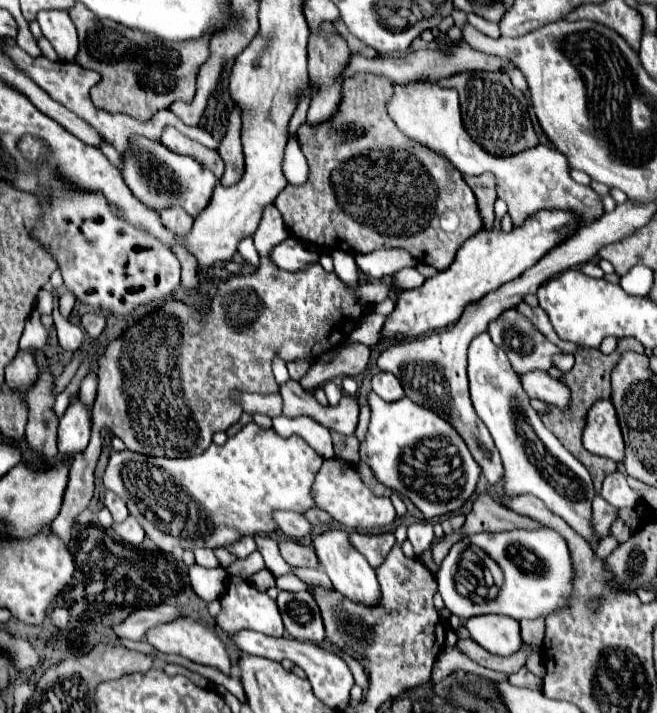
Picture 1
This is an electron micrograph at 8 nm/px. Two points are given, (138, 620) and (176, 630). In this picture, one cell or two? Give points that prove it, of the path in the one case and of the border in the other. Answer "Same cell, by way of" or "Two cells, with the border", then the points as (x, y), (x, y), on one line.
Two cells, with the border (145, 639), (145, 633), (150, 628), (161, 623), (171, 622), (182, 614)

